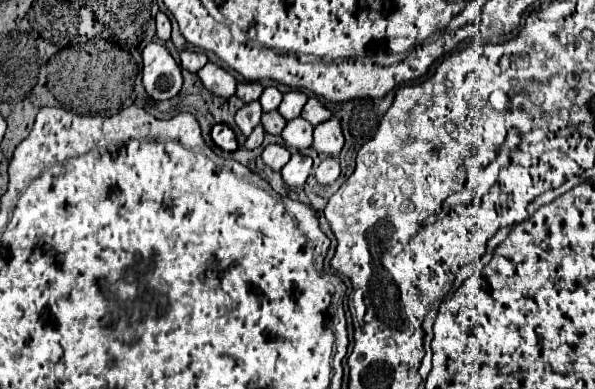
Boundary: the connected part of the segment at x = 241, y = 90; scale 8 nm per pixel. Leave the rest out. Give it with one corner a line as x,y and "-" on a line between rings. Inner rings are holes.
242,82
236,86
236,96
244,102
254,102
262,94
262,84
258,82

